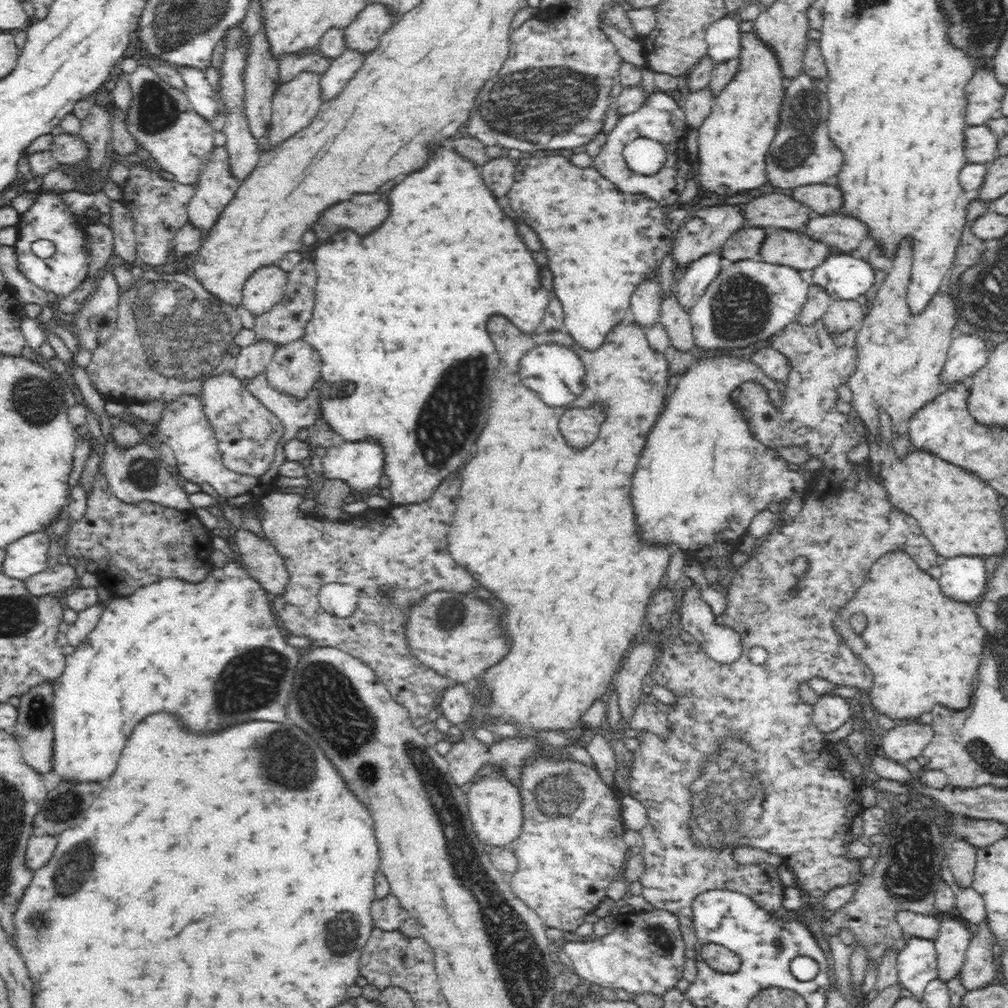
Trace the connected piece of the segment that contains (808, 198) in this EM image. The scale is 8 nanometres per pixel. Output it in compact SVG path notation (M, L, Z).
M832 181L793 188L791 196L810 210L814 210L812 213L815 216L832 214L844 204L842 192L836 184L832 184Z

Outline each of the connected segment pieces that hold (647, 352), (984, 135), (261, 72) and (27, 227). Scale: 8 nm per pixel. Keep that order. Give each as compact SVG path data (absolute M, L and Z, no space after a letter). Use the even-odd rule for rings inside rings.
M492 316L490 322L488 322L488 330L490 330L490 336L496 344L496 350L498 350L498 356L500 356L500 364L502 368L510 370L510 372L516 372L520 365L520 360L536 345L546 343L556 343L570 348L574 351L585 367L585 383L586 388L584 392L568 406L564 406L562 410L568 410L568 408L584 408L584 406L590 406L592 402L596 404L596 400L606 400L608 404L608 416L606 416L606 422L602 424L602 430L598 434L598 442L590 444L588 448L584 450L574 450L566 440L564 436L560 434L560 430L552 430L550 426L558 426L558 424L550 424L550 422L544 422L542 420L542 400L530 392L530 404L490 404L490 414L488 414L488 422L482 430L482 434L478 436L476 440L476 456L462 468L462 490L460 490L460 502L458 504L458 510L454 512L452 519L452 526L450 526L450 534L448 534L448 546L450 546L450 554L454 554L454 560L460 566L466 566L468 572L472 572L470 576L476 578L482 586L488 589L491 593L496 594L498 600L502 600L506 604L506 618L510 616L510 620L504 620L504 626L508 630L508 634L512 634L512 650L506 654L504 660L500 660L496 666L490 666L488 670L484 670L480 674L482 679L481 685L477 685L478 689L482 687L488 687L488 695L490 700L486 704L481 704L479 698L481 694L479 692L473 693L474 703L472 704L473 714L466 724L461 725L463 738L453 744L451 749L445 755L450 768L450 775L456 785L462 789L466 789L470 784L479 776L496 769L497 772L503 772L503 776L507 780L510 780L513 784L519 785L521 782L521 770L523 766L529 760L532 760L532 756L537 749L543 747L544 743L540 743L537 740L531 738L537 731L558 731L565 732L567 730L574 729L577 723L582 720L582 714L592 706L592 703L599 699L606 689L611 687L611 680L615 677L616 670L621 665L621 660L624 658L628 646L632 644L632 640L636 638L636 634L640 632L642 628L642 620L647 615L647 607L650 604L650 598L652 594L656 592L661 586L662 578L666 574L668 568L668 561L672 555L672 545L666 546L654 546L654 544L646 544L640 534L638 534L638 522L636 522L636 516L634 516L634 506L632 506L632 500L630 500L630 488L632 488L632 472L634 472L634 466L638 462L638 456L640 456L640 450L644 448L646 444L646 436L651 428L655 425L658 415L662 412L665 406L668 392L671 390L671 371L669 362L664 357L664 354L654 351L646 339L645 329L642 325L634 322L631 324L624 324L620 321L614 328L606 335L602 346L599 346L596 350L588 351L583 349L575 342L570 336L570 333L565 330L560 331L547 331L543 334L537 333L524 333L520 331L514 323L510 322L508 318L504 316ZM500 718L500 721L506 721L514 726L519 725L519 733L514 738L509 740L502 740L501 742L492 744L484 744L473 736L472 730L469 729L471 722L476 722L478 726L480 724L493 724L490 720Z
M987 125L965 128L964 154L970 163L989 163L997 157L1000 137Z
M264 26L259 30L258 34L252 38L250 46L248 46L248 53L246 68L244 68L244 113L248 119L248 126L250 133L257 139L261 136L266 136L271 120L272 120L272 107L271 102L279 86L278 75L278 59L272 55L270 51L270 43L268 43Z
M42 191L30 208L21 214L18 222L19 240L15 250L18 255L18 269L40 289L46 292L54 292L58 297L70 295L88 276L90 268L90 253L86 249L86 232L80 225L80 220L62 200L61 193ZM37 240L48 240L56 247L55 254L51 258L38 258L31 252L31 245Z

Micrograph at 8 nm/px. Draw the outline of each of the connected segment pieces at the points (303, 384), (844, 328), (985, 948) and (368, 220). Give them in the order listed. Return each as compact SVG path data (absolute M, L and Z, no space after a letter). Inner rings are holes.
M302 338L279 345L265 376L268 384L280 393L301 399L321 378L321 370L320 353Z
M836 300L823 314L824 327L830 333L844 333L860 327L864 312L863 300Z
M985 918L978 923L961 968L960 977L966 991L982 988L999 980L998 962L992 951L994 944L997 945L996 937Z
M362 194L350 202L336 204L326 212L320 224L348 226L358 234L368 234L378 228L388 214L388 200L384 194Z

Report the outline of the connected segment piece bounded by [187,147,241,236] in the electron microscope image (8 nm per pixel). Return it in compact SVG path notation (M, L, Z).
M214 147L209 159L205 161L205 170L195 185L195 193L188 204L188 221L207 235L225 206L234 198L241 185L230 171L228 151L225 147Z

